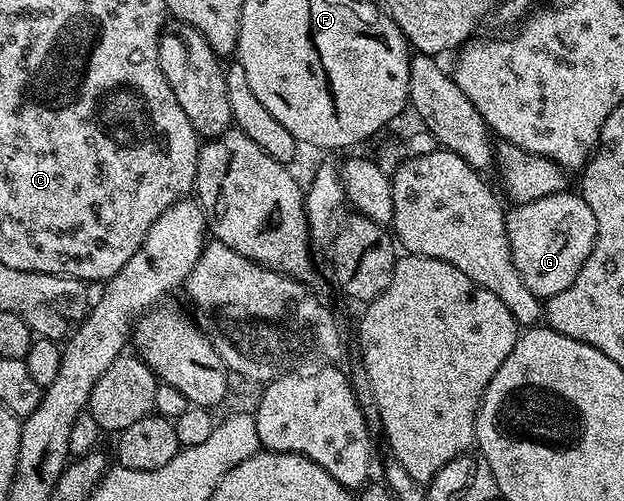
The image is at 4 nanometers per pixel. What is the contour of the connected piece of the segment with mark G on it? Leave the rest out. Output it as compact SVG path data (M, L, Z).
M561 191L540 201L519 203L506 211L506 232L512 249L512 261L532 294L545 301L556 293L564 293L576 273L588 261L596 241L596 217L581 194Z

